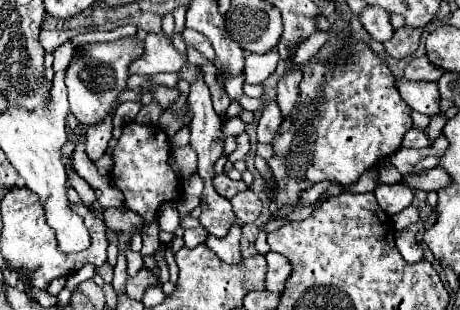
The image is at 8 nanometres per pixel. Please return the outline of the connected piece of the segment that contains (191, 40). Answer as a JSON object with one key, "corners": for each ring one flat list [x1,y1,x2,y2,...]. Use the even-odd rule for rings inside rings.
{"corners":[[185,28,185,30,181,32,181,36,183,36,183,42,185,42,187,46,193,46,197,52,205,54,205,58,209,58,209,60,213,60,213,58,215,58,215,52,213,52,213,48,211,48,209,40,207,40,201,32,191,30,191,28]]}

